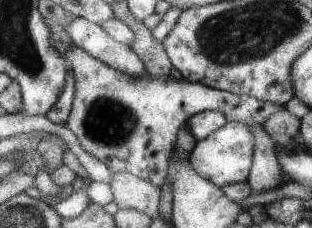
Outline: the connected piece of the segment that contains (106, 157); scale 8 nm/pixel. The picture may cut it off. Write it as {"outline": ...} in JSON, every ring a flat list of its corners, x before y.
{"outline":[[76,44,72,45,66,58,72,64,75,79,73,108,66,126,74,132,81,148,104,163,111,174,130,173,153,182,160,188,168,182,169,174,166,171,169,170,169,161,173,156,174,144,178,140,178,132,182,125,188,123,195,114,204,111,220,111,227,116,229,121,263,125,270,115,276,114,287,106,287,104,266,102,250,95,237,95,180,77,165,79,155,77,150,73,144,76,129,75,108,66]]}

